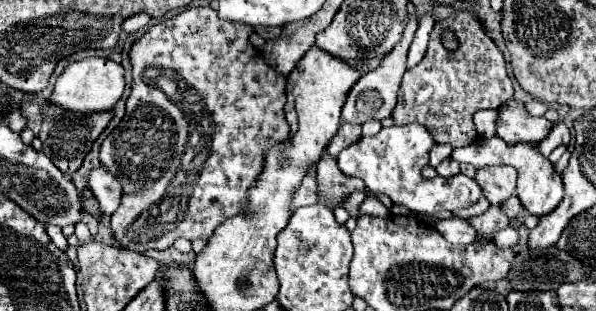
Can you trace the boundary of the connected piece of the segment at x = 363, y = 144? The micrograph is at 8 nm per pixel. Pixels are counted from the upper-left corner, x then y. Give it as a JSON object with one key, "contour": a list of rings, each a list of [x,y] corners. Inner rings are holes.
{"contour":[[[393,126],[383,128],[379,134],[371,138],[361,138],[339,154],[337,164],[343,174],[361,178],[367,190],[383,192],[393,200],[393,204],[405,206],[417,214],[435,214],[441,210],[469,208],[481,198],[479,184],[473,178],[465,178],[463,174],[457,174],[453,178],[435,176],[431,180],[421,176],[420,157],[429,158],[429,150],[435,144],[433,136],[423,126]]]}

